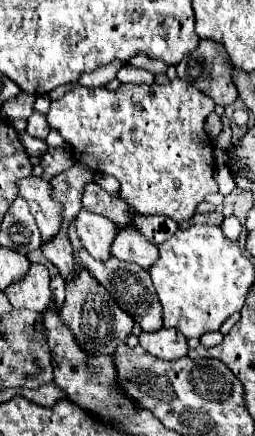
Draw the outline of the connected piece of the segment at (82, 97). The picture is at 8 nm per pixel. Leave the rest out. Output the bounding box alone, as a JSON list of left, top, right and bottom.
[50,78,218,222]

